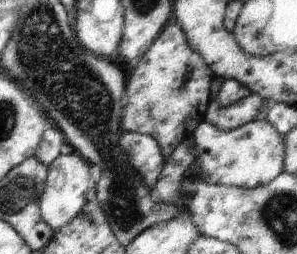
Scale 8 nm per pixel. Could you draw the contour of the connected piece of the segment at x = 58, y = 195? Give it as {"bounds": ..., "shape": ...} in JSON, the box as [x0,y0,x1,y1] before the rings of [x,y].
{"bounds":[39,149,96,232],"shape":[[[68,149],[65,154],[51,162],[45,187],[39,198],[39,209],[41,218],[54,232],[77,218],[77,214],[81,214],[81,208],[85,208],[87,202],[96,201],[96,187],[90,188],[90,182],[91,164],[74,151]]]}

